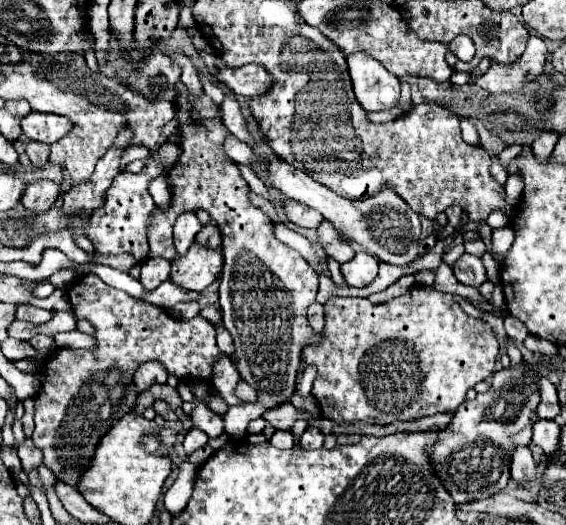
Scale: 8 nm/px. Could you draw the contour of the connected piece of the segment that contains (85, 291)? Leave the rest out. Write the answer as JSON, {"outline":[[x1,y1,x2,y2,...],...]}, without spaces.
{"outline":[[82,275,78,277,66,291,72,309,78,317,90,321,96,329,96,341,98,347,94,351,84,351,84,349,58,349,52,353,52,357,44,365,44,385,42,391,36,395,36,429,32,435,32,441,38,449,44,453,44,465,54,471,54,475,76,487,80,475,88,469,90,457,96,451,98,441,102,435,108,433,108,429,122,419,126,413,130,413,136,405,136,387,132,383,132,375,138,369,138,365,146,361,158,361,164,365,164,369,174,375,176,379,206,379,210,381,214,375,214,365,220,357,220,349,216,345,216,329,204,319,204,317,194,317,192,321,178,321,172,319,164,309,138,301,130,297,124,291,116,291,114,287,108,287,100,277,96,275]]}

